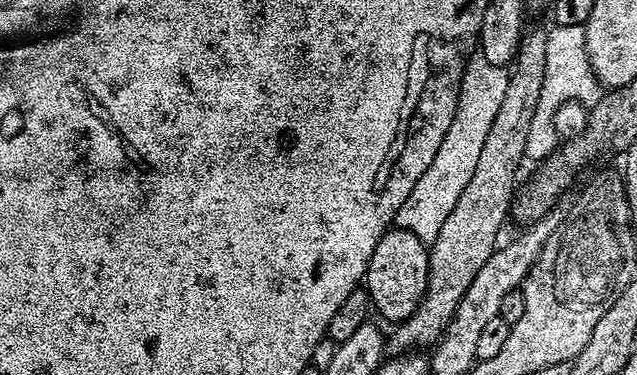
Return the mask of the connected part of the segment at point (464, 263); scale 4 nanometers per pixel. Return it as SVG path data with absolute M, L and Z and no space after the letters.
M544 27L524 29L515 61L509 67L509 85L505 87L505 97L493 120L493 128L489 128L489 136L485 136L477 168L473 171L469 184L465 184L461 200L457 200L453 212L449 212L445 224L441 224L437 240L429 244L425 296L417 312L398 323L392 329L395 330L392 334L386 335L385 350L388 355L402 356L434 347L443 337L453 312L457 312L457 304L461 304L465 292L469 292L473 276L481 272L481 264L485 264L485 260L489 260L491 253L496 250L500 241L499 229L502 228L503 221L508 221L511 204L515 200L517 183L520 181L519 165L525 162L525 140L529 140L529 124L533 124L537 100L541 100L541 87L545 84L546 39L547 30Z

